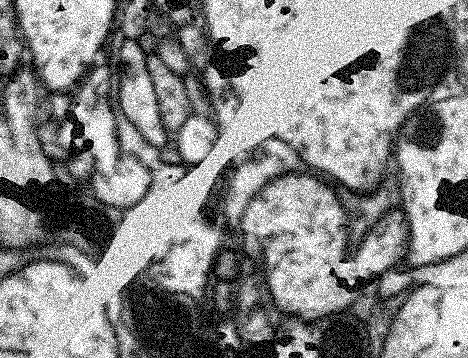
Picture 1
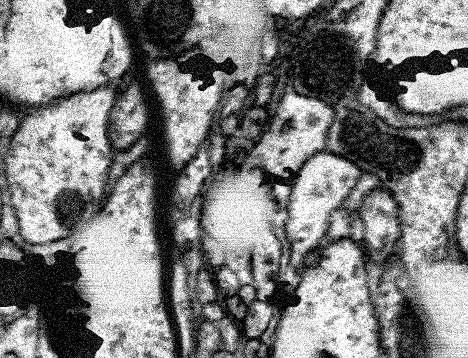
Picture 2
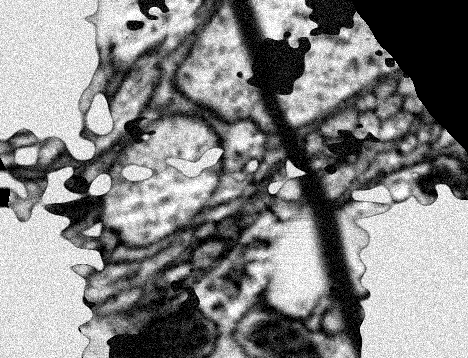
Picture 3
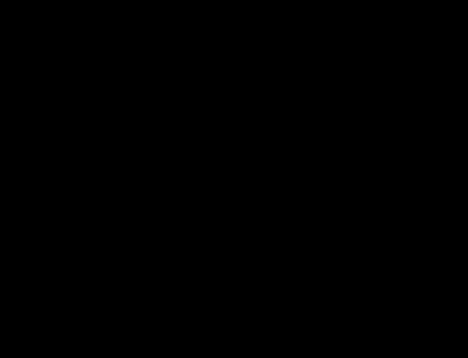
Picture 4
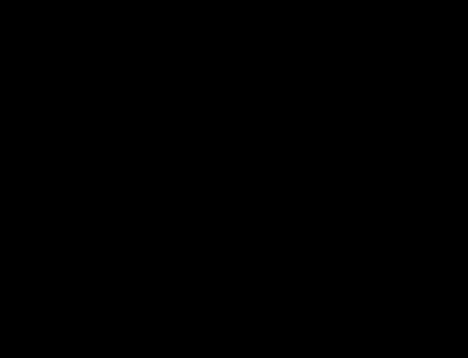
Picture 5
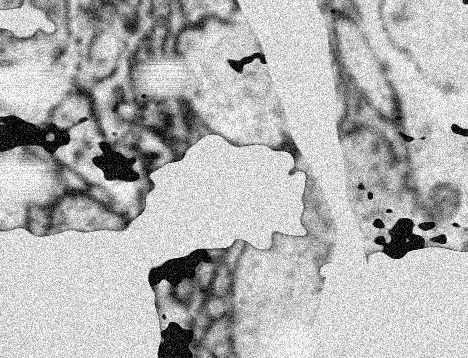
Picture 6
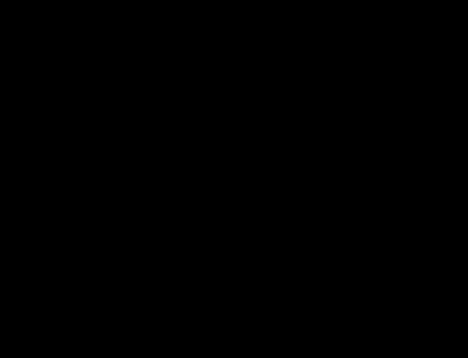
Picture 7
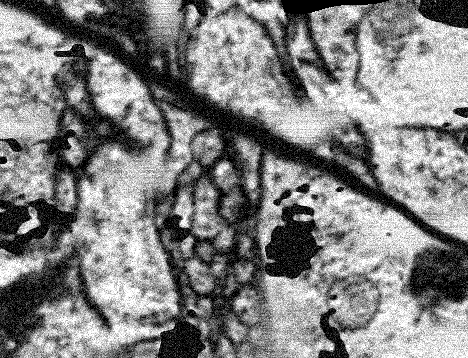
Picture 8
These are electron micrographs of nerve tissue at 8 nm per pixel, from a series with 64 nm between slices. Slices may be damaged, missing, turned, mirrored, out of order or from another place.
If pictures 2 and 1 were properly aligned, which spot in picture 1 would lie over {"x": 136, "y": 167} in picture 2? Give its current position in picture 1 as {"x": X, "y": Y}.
{"x": 375, "y": 191}

